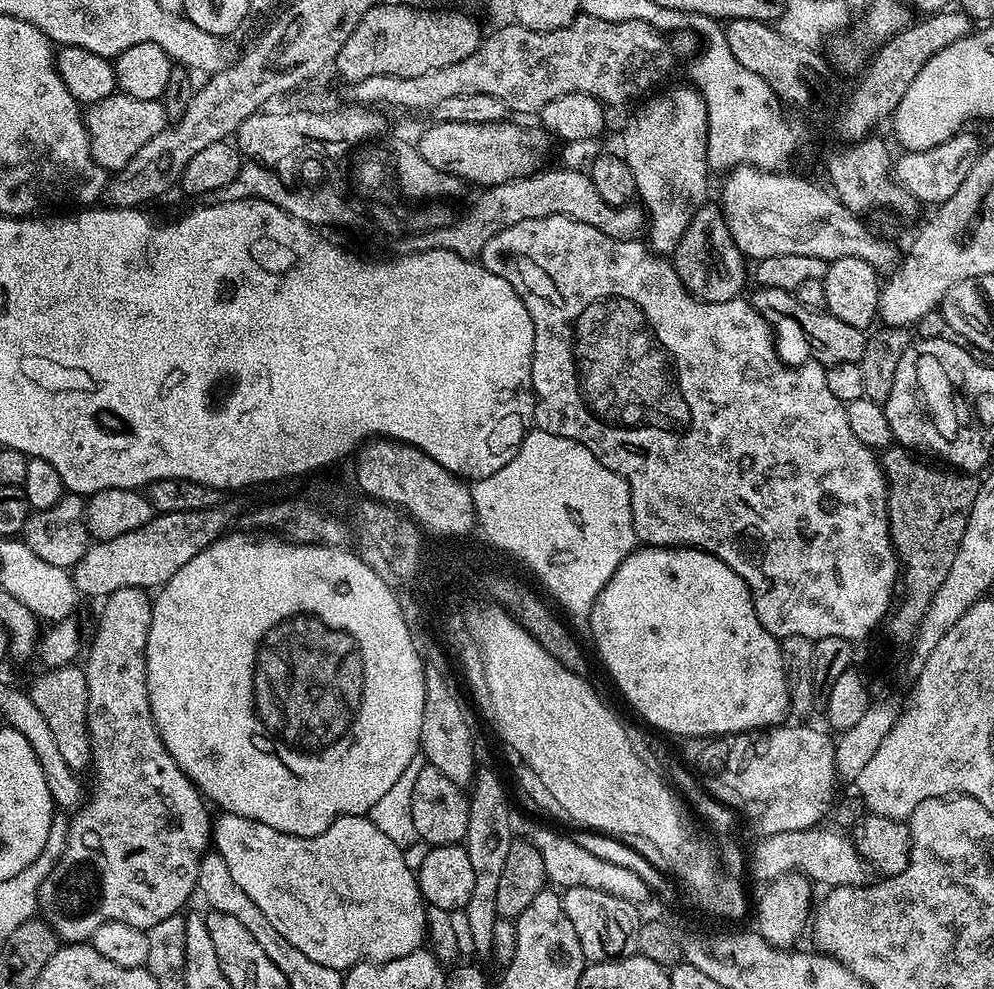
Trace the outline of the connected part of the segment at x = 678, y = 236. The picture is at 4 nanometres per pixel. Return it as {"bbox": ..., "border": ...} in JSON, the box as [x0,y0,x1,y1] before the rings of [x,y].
{"bbox":[624,87,708,257],"border":[[[695,87],[668,88],[649,95],[644,105],[633,114],[624,128],[624,161],[634,173],[636,194],[646,213],[646,243],[658,256],[671,257],[682,242],[690,222],[701,208],[705,207],[708,196],[708,115],[704,97]]]}

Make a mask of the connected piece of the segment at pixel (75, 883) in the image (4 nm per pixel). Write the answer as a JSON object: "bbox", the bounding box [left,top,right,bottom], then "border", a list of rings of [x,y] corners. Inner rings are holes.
{"bbox":[39,588,213,942],"border":[[[127,588],[126,590],[114,590],[103,601],[104,609],[100,612],[100,621],[96,624],[96,634],[92,638],[92,645],[87,645],[88,661],[82,664],[86,674],[86,690],[88,691],[88,733],[92,743],[92,763],[90,772],[96,775],[96,781],[90,786],[90,795],[84,803],[76,809],[72,820],[68,824],[68,836],[66,832],[66,847],[60,854],[60,859],[52,867],[52,872],[42,882],[39,911],[48,925],[56,931],[57,937],[64,942],[88,942],[91,941],[94,930],[102,926],[102,922],[130,922],[130,926],[138,926],[145,930],[158,926],[162,918],[170,918],[181,911],[180,907],[187,902],[196,892],[196,879],[198,878],[198,866],[204,853],[209,851],[212,844],[213,813],[208,813],[209,805],[200,794],[200,789],[192,783],[174,762],[174,758],[166,750],[158,730],[154,726],[154,718],[150,710],[150,698],[148,697],[148,675],[146,674],[146,642],[150,634],[150,618],[152,617],[153,597],[142,588]]]}

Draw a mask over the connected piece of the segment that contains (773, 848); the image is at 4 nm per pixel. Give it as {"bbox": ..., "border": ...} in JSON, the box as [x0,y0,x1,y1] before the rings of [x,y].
{"bbox":[748,828,869,887],"border":[[[834,828],[808,829],[806,831],[783,831],[761,837],[748,860],[748,872],[754,879],[769,883],[788,872],[802,872],[813,883],[825,887],[838,885],[862,885],[869,881],[869,865],[864,863],[854,847],[851,837]]]}

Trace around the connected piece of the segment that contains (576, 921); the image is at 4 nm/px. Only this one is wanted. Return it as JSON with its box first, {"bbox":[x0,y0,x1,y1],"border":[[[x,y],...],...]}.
{"bbox":[562,886,642,961],"border":[[[587,886],[563,889],[562,899],[566,918],[574,925],[574,934],[578,934],[585,961],[621,960],[636,952],[636,935],[642,923],[641,917],[636,917],[637,905],[602,890],[589,890]]]}

